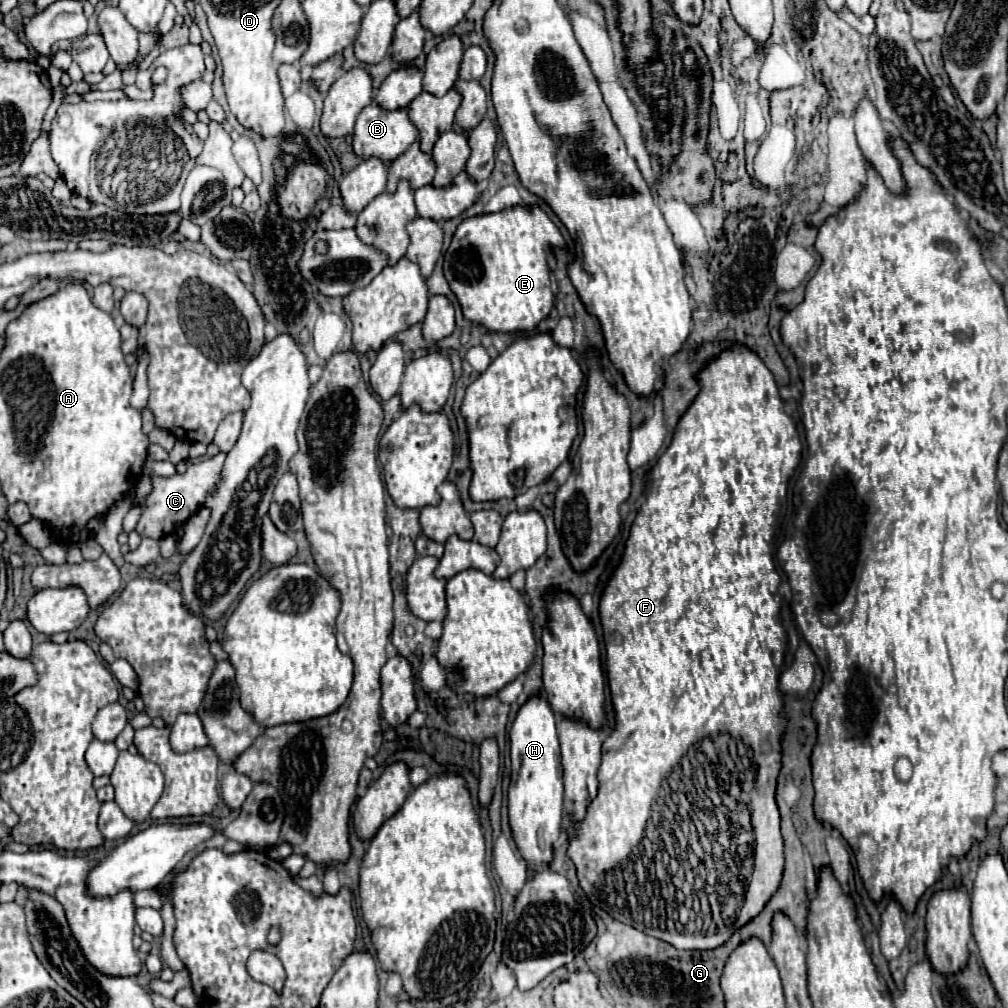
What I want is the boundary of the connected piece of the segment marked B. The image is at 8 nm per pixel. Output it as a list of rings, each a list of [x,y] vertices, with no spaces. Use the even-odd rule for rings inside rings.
[[[370,103],[356,119],[356,129],[354,129],[354,151],[362,157],[380,157],[382,161],[390,163],[394,161],[400,153],[404,153],[410,143],[414,143],[418,137],[418,127],[410,121],[406,109],[384,109],[378,103]]]

